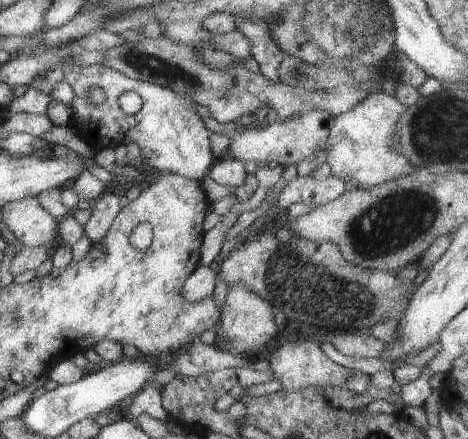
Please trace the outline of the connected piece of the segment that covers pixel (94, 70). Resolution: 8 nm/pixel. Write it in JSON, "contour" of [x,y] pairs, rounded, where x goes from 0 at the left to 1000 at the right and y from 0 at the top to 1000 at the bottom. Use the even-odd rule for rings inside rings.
{"contour":[[[137,144],[132,164],[158,207],[154,232],[145,235],[150,260],[145,287],[158,287],[173,310],[205,346],[222,337],[246,339],[259,328],[288,323],[321,385],[376,394],[400,408],[432,417],[449,387],[453,364],[449,301],[436,271],[419,257],[419,235],[397,214],[380,212],[353,196],[312,185],[293,185],[222,148],[167,150]],[[194,196],[220,200],[226,228],[212,239],[194,239],[186,205]],[[271,205],[286,205],[306,228],[299,251],[286,262],[267,260],[252,239],[252,221]]]}

